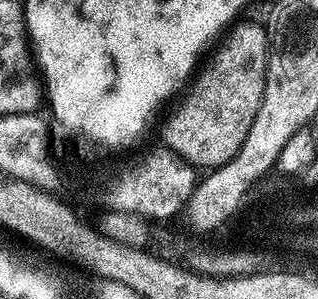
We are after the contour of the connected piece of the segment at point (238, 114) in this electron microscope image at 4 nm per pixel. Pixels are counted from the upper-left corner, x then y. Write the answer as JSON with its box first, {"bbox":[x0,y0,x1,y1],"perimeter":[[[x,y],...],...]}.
{"bbox":[165,23,269,170],"perimeter":[[[240,23],[216,52],[205,74],[196,79],[193,93],[165,128],[168,151],[201,170],[218,168],[235,158],[265,101],[265,75],[269,69],[268,31],[262,25],[260,28],[257,24]]]}

